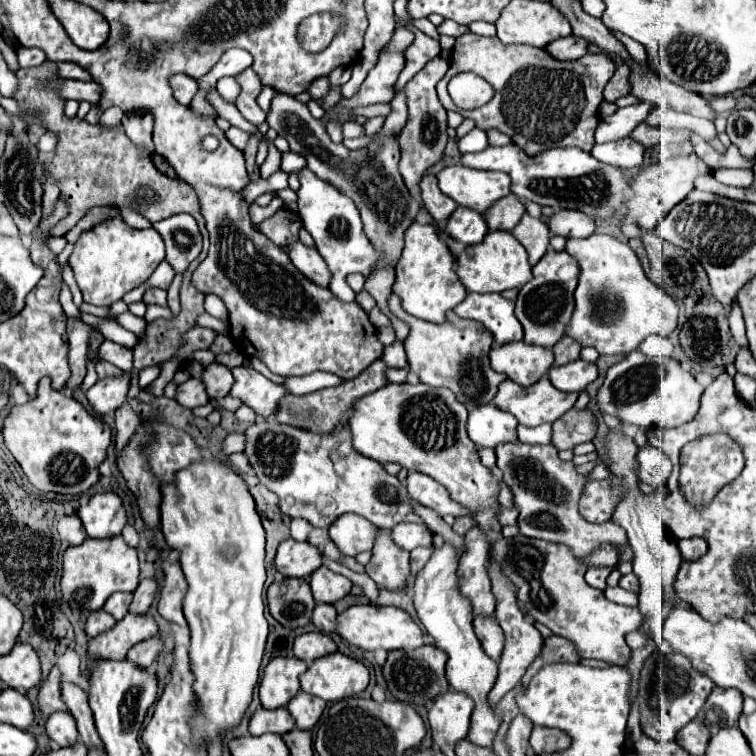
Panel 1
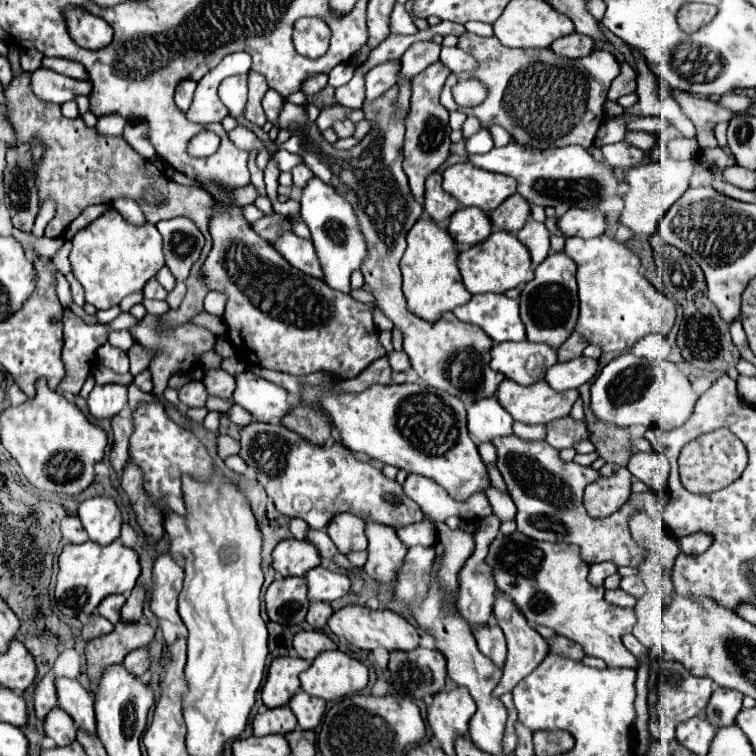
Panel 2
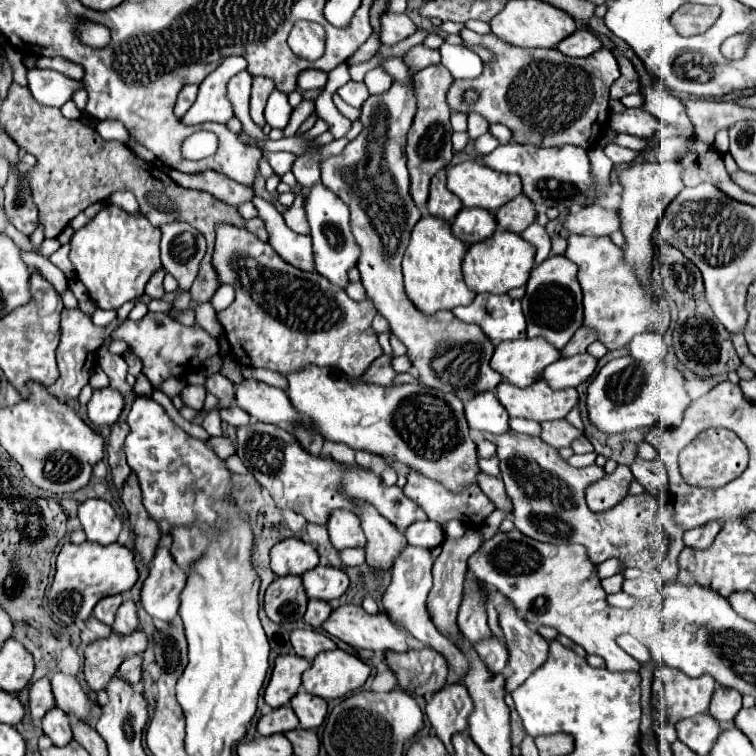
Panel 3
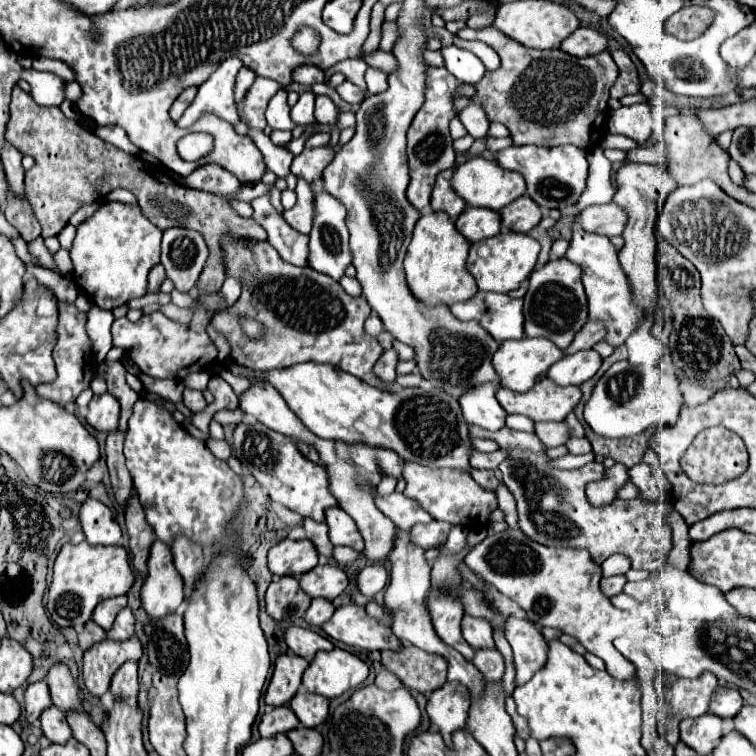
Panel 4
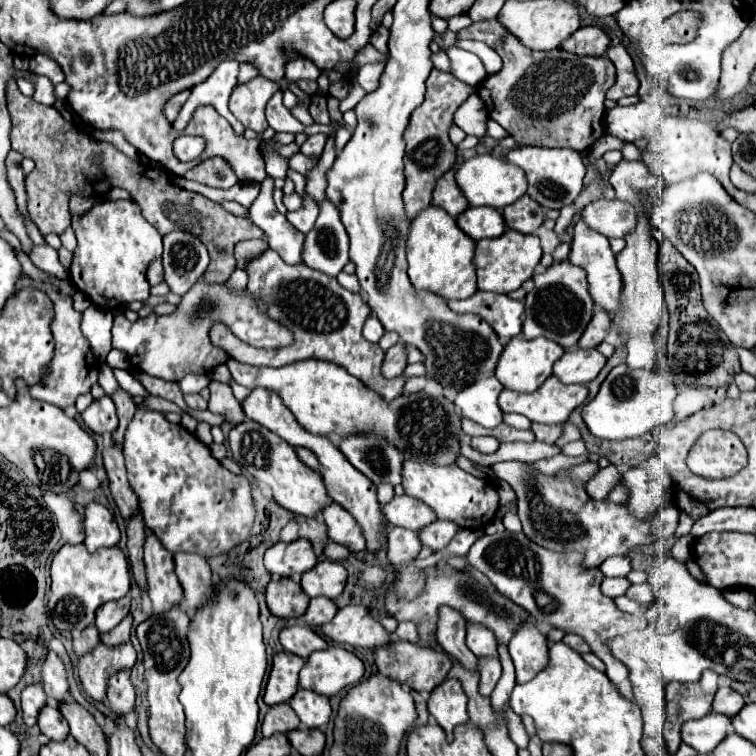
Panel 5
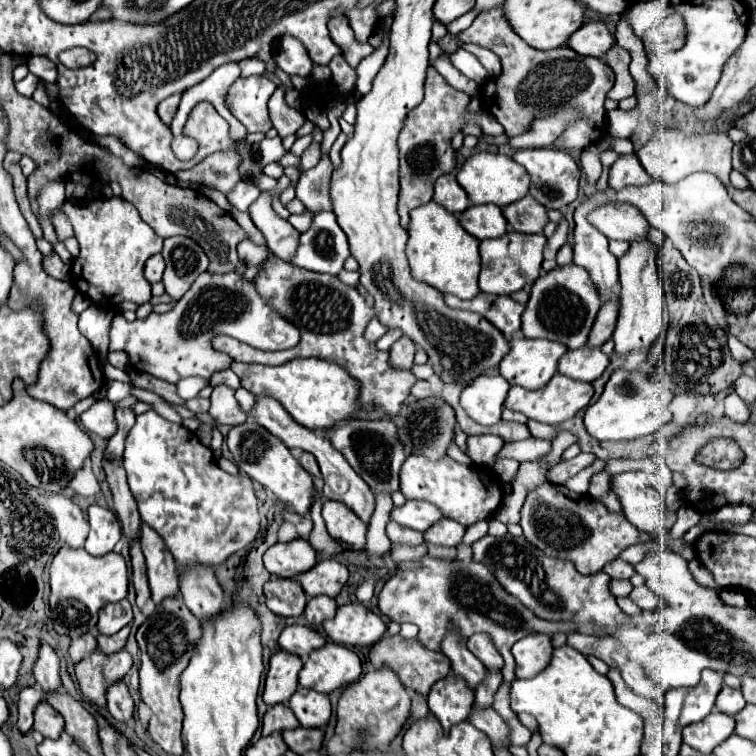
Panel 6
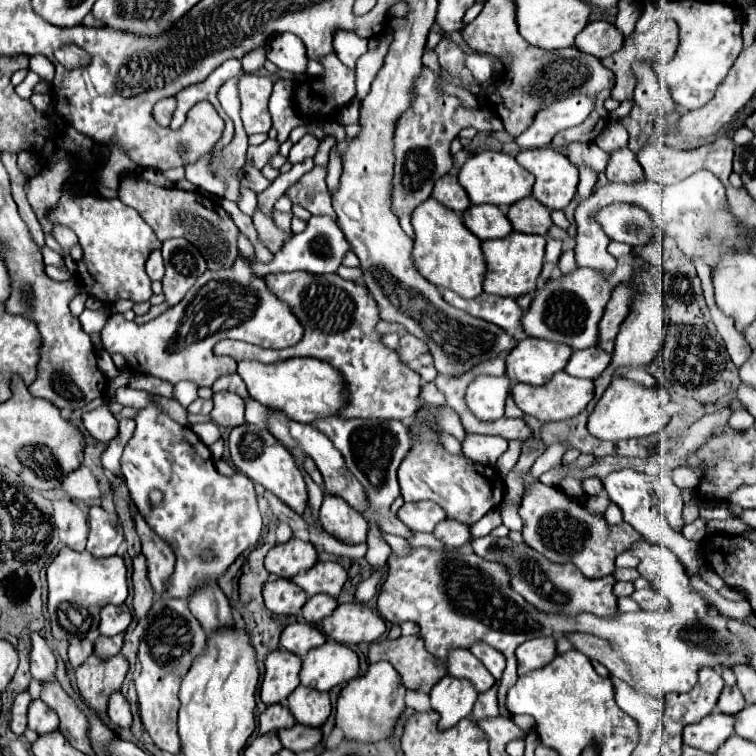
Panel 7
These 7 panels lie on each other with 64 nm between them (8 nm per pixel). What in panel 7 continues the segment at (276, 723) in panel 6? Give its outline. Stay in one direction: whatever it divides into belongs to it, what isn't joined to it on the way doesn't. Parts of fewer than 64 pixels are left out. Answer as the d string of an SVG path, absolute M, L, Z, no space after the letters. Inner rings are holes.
M272 704L260 714L260 734L280 730L280 728L292 728L296 724L296 718L288 710L286 704Z

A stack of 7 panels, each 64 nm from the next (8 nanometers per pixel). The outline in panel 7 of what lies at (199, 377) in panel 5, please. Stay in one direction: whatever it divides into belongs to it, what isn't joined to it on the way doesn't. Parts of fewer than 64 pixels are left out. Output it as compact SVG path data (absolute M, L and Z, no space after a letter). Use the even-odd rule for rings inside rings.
M178 382L178 384L174 386L174 398L176 398L182 406L188 406L190 402L194 402L194 400L198 398L196 392L198 392L198 386L192 384L192 382Z

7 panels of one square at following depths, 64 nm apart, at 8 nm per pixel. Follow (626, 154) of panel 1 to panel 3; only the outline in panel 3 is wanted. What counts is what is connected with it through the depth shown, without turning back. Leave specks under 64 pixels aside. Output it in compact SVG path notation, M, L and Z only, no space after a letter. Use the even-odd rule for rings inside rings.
M608 144L608 146L606 146L606 156L608 156L616 166L632 164L632 162L638 158L638 154L640 154L640 152L622 148L622 146L618 146L618 144Z

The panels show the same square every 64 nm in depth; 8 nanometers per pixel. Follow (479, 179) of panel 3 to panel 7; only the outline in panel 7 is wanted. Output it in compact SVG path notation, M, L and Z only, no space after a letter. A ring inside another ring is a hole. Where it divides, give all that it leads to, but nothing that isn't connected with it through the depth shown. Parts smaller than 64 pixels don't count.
M480 152L474 154L466 160L466 164L462 166L460 174L458 174L458 182L464 186L464 190L470 196L472 204L496 204L496 206L510 206L522 198L526 198L528 194L532 194L532 186L534 186L534 176L524 170L512 156L504 154L504 152Z

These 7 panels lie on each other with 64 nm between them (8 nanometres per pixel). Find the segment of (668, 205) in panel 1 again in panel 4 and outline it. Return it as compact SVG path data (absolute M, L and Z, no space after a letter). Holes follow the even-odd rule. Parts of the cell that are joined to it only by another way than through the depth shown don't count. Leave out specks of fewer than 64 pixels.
M628 162L616 172L616 184L618 192L614 196L614 202L622 206L628 214L628 224L622 232L624 248L618 254L618 260L624 268L624 272L630 278L632 292L636 298L636 304L644 308L644 312L654 312L656 300L658 300L658 284L656 284L656 216L660 214L660 208L664 200L670 196L670 192L676 190L676 180L670 176L666 164L634 164Z

